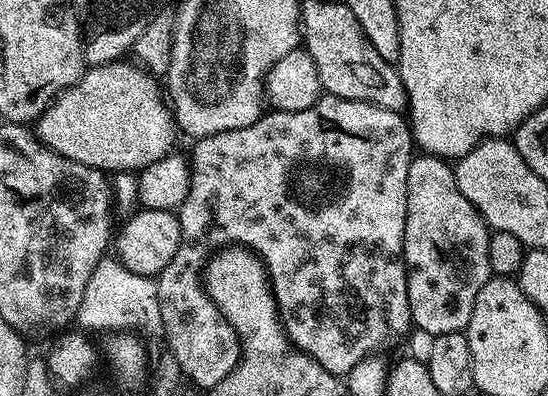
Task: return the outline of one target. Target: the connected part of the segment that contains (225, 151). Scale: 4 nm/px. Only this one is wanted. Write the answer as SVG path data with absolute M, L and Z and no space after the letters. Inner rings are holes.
M323 94L318 97L318 101L312 106L308 106L308 110L296 110L295 112L275 112L273 110L267 111L256 122L252 122L252 126L244 126L240 130L224 130L220 134L212 137L212 144L214 144L214 164L210 164L206 168L206 176L210 180L214 180L214 184L198 184L195 183L188 190L188 196L184 198L184 202L176 210L178 222L184 222L185 230L192 230L188 226L198 226L200 234L204 234L204 240L209 241L214 246L248 246L250 251L257 254L262 263L265 265L266 274L270 280L270 287L274 293L274 302L277 305L279 317L285 327L287 336L290 337L290 343L298 349L299 352L305 356L311 356L316 362L320 362L320 366L324 366L324 370L328 370L333 376L345 377L351 370L352 366L356 366L366 356L372 356L381 353L382 347L385 344L390 344L393 340L398 340L406 331L411 331L412 321L410 319L410 307L408 306L408 286L406 285L406 263L402 255L404 254L404 222L406 221L406 199L408 198L408 166L416 152L416 145L414 137L410 134L410 125L407 117L400 112L393 112L392 110L384 110L375 104L368 102L360 102L359 100L345 100L339 96L332 96ZM212 206L220 206L220 226L222 230L218 230L212 219L212 212L216 210Z

